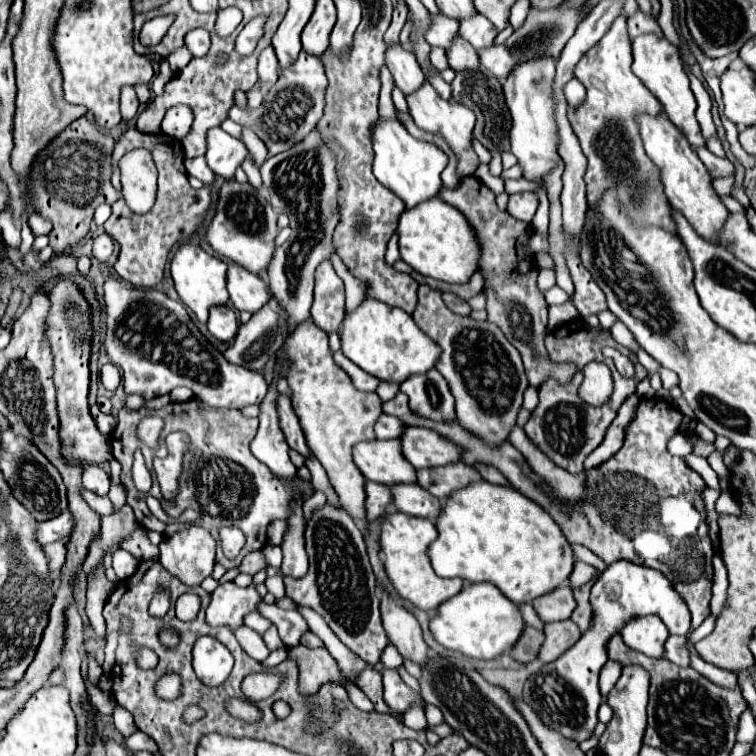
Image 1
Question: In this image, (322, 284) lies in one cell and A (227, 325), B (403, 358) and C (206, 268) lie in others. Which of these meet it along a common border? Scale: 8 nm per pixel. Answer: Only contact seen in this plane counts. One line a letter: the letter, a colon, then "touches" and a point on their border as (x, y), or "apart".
A: apart
B: touches (341, 322)
C: apart

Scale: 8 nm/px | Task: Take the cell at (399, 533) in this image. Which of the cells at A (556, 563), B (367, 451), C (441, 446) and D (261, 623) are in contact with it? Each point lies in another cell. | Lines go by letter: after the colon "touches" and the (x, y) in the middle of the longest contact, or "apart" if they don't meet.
A: touches (430, 561)
B: apart
C: apart
D: apart

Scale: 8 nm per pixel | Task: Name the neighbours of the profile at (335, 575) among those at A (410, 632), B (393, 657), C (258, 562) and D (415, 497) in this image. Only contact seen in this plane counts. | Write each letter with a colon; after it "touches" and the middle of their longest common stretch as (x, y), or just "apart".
A: touches (381, 619)
B: touches (383, 650)
C: apart
D: apart

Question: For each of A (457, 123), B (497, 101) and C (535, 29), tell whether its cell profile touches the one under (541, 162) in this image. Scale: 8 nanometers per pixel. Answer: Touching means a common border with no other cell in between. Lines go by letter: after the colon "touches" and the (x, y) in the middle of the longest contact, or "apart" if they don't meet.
A: apart
B: touches (509, 115)
C: touches (530, 59)

